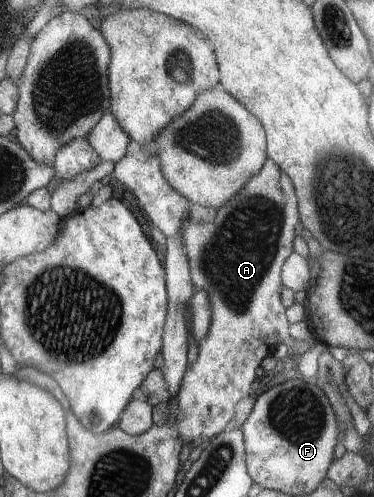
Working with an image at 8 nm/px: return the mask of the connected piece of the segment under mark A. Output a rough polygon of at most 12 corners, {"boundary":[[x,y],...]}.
{"boundary":[[269,157],[179,236],[211,322],[175,396],[195,448],[226,430],[289,336],[299,222]]}

